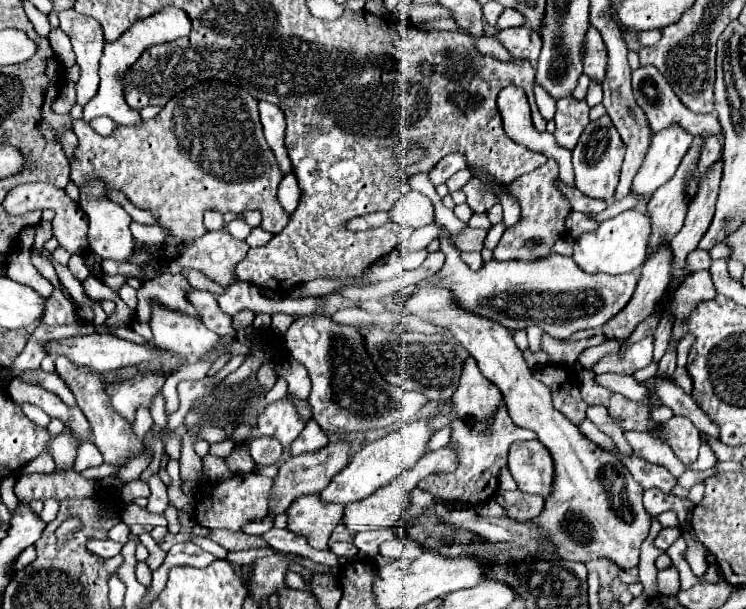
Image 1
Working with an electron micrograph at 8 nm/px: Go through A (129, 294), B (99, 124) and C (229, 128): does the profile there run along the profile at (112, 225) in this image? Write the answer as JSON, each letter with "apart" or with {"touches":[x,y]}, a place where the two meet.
{"A":"apart","B":"apart","C":{"touches":[101,179]}}

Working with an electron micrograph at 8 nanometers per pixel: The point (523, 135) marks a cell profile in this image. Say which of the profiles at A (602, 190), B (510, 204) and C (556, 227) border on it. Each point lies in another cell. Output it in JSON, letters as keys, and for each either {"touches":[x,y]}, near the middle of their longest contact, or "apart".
{"A":{"touches":[572,167]},"B":"apart","C":{"touches":[557,165]}}

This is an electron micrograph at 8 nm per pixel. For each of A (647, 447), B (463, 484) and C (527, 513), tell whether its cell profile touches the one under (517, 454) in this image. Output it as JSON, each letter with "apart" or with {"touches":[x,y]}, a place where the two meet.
{"A":"apart","B":{"touches":[514,443]},"C":{"touches":[531,493]}}

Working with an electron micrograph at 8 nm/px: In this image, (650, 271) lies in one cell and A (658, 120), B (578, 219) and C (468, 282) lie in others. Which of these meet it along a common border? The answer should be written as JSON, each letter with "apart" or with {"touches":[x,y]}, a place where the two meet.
{"A":"apart","B":"apart","C":{"touches":[626,305]}}

